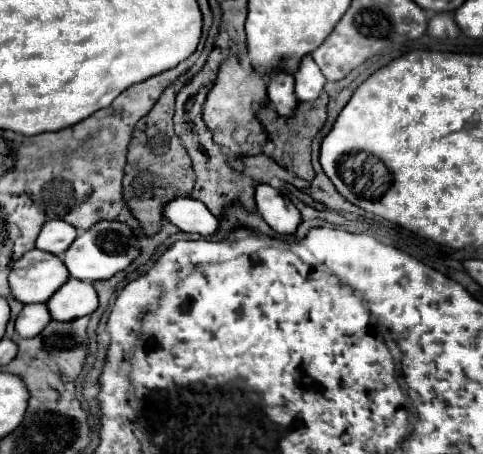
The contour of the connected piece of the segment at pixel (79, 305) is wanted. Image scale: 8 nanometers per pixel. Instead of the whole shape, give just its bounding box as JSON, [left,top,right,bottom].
[47,279,99,321]

